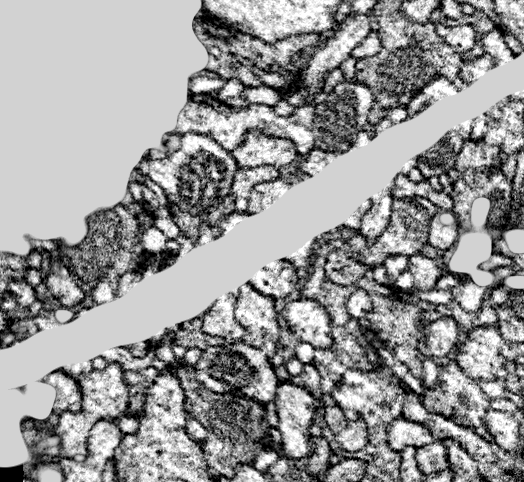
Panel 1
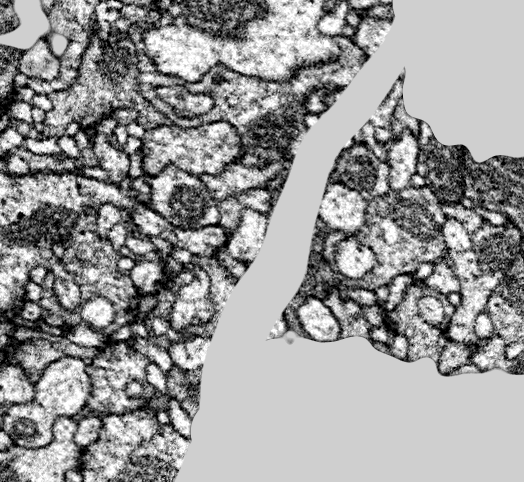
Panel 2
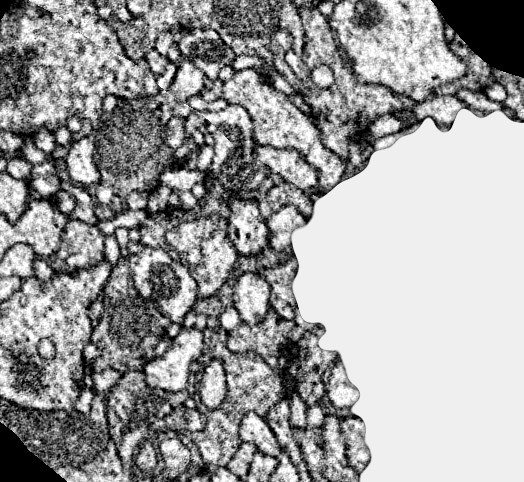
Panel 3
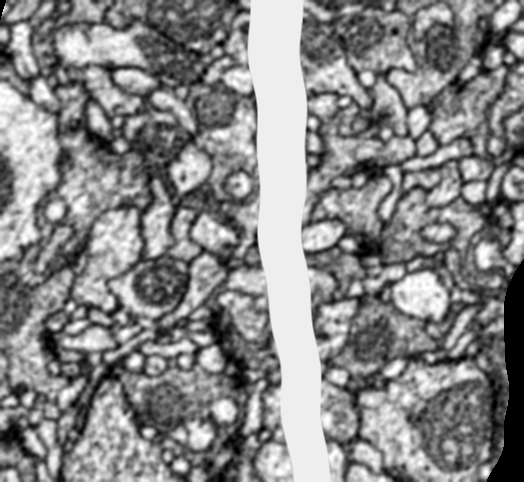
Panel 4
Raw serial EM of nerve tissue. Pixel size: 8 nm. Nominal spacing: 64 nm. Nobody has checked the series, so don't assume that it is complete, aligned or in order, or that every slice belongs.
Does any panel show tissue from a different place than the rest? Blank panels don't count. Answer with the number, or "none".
none

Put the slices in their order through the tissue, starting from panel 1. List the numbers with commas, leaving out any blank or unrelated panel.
1, 3, 4, 2

